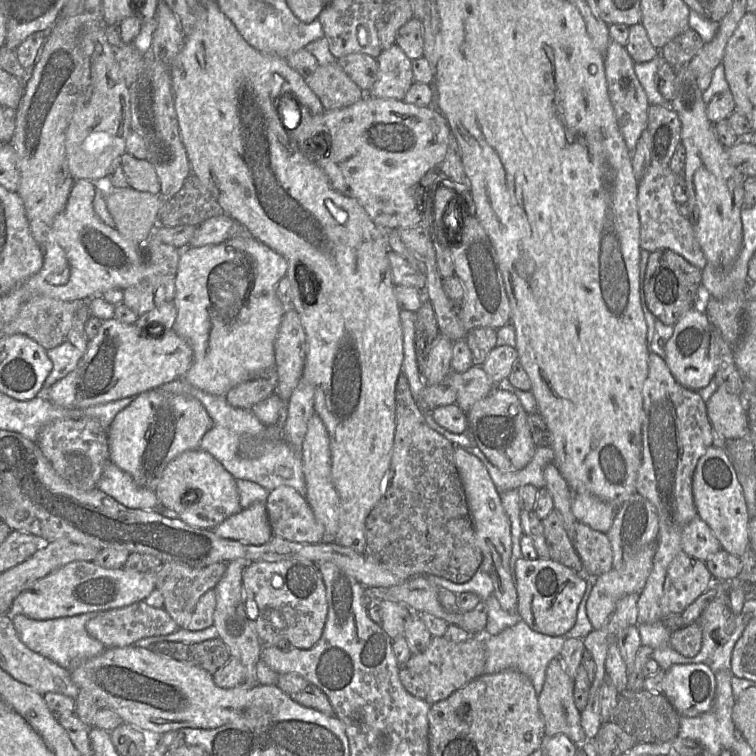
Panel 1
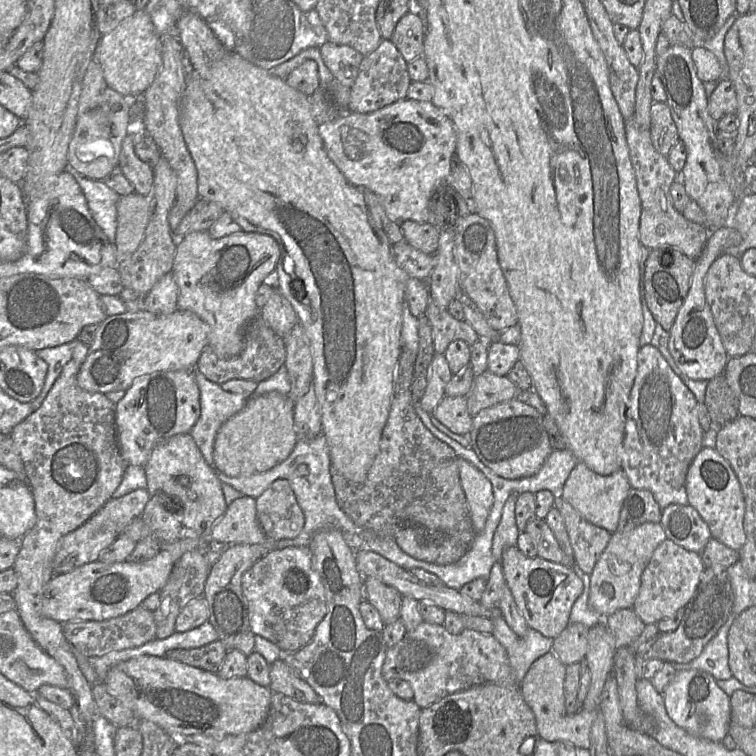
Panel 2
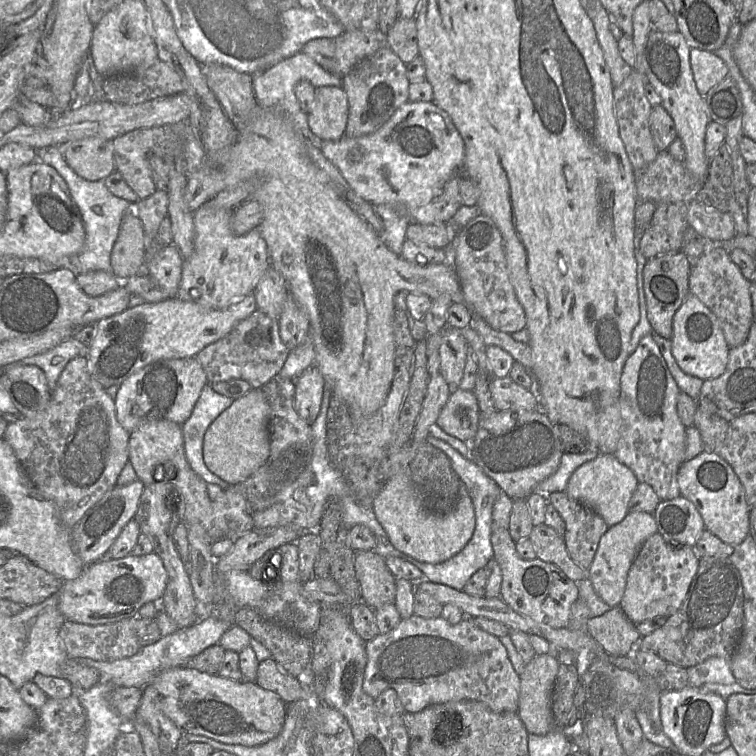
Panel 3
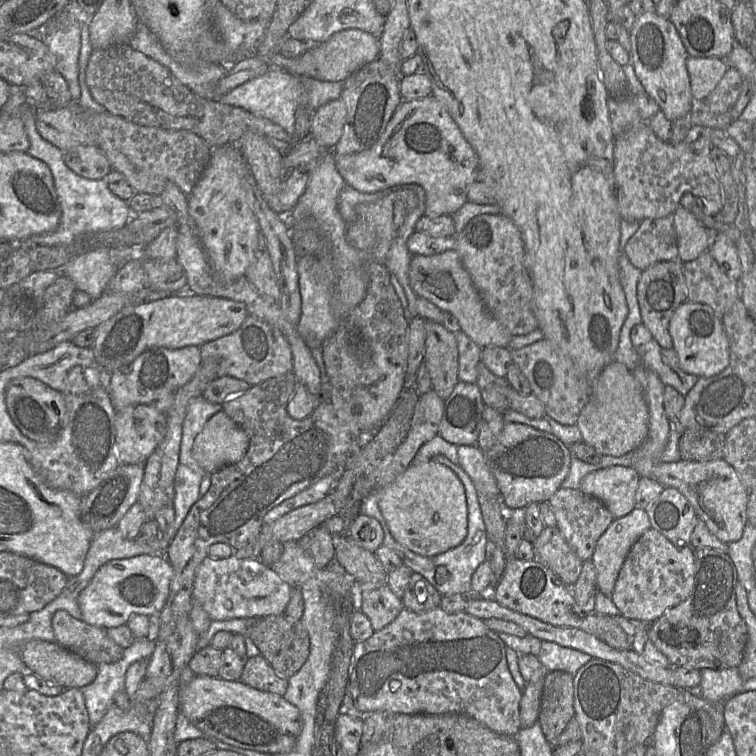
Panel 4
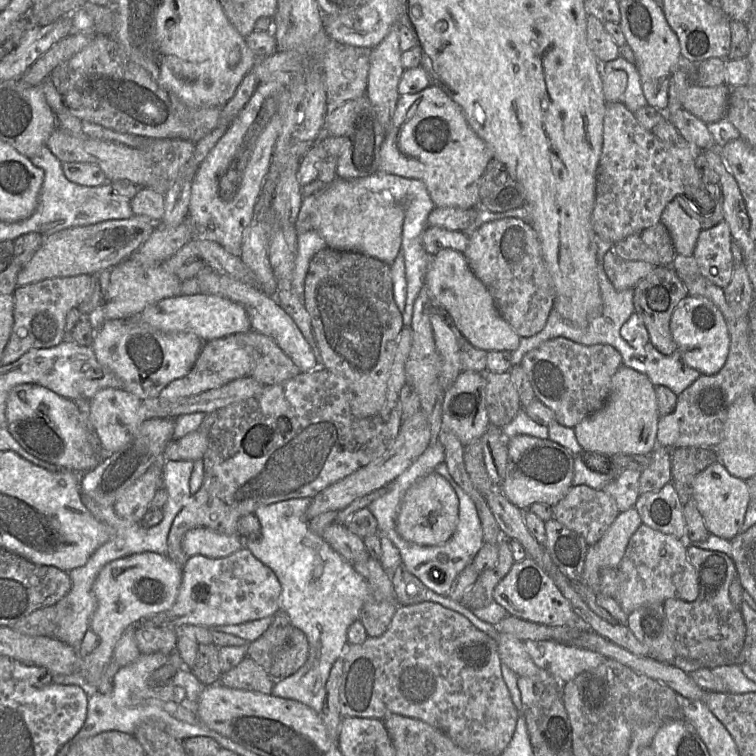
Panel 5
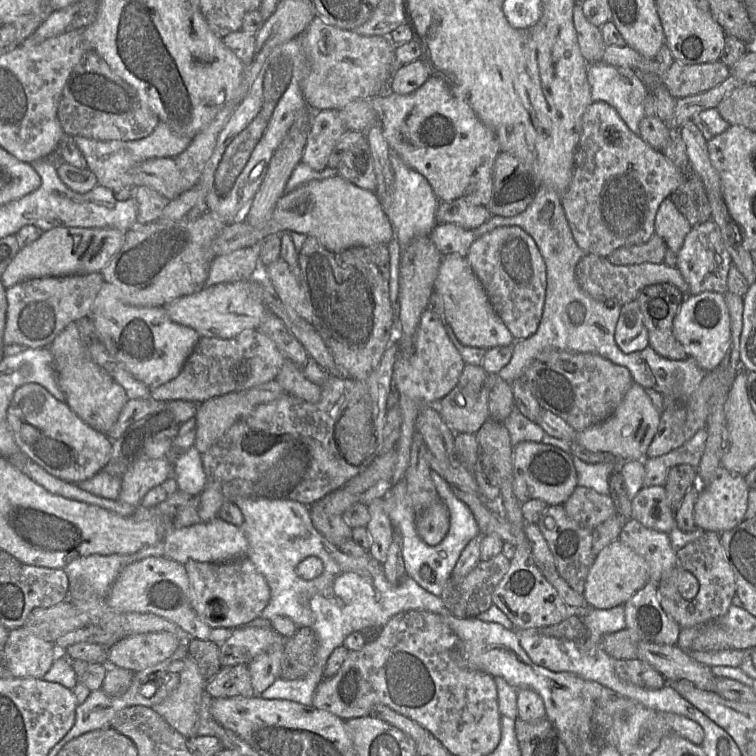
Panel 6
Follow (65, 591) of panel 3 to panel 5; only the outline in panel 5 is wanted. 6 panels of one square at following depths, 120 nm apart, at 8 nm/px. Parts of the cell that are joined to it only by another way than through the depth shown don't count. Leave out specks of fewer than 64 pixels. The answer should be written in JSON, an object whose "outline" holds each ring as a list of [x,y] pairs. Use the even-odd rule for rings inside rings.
{"outline":[[[143,552],[119,558],[101,569],[93,585],[97,608],[90,620],[90,630],[97,635],[99,645],[86,656],[80,656],[81,662],[78,671],[85,679],[88,691],[92,691],[92,686],[96,685],[102,672],[112,661],[115,647],[121,635],[141,619],[171,609],[177,600],[181,584],[182,569],[166,555],[153,552]]]}

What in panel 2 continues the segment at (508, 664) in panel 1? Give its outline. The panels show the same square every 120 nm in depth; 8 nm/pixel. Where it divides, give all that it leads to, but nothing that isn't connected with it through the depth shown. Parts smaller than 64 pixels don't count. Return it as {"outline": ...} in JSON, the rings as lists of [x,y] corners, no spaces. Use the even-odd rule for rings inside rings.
{"outline":[[[530,628],[524,637],[518,638],[515,644],[510,648],[507,648],[509,663],[513,670],[516,682],[519,683],[519,688],[521,681],[525,677],[532,663],[544,654],[551,652],[552,645],[553,639],[547,638],[541,635],[538,631]]]}

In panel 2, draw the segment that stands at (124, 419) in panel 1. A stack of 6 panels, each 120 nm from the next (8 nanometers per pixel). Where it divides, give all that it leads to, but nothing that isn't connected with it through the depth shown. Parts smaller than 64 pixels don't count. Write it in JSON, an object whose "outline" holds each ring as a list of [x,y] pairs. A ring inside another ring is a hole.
{"outline":[[[193,370],[156,371],[134,380],[124,397],[115,404],[115,428],[119,449],[124,461],[130,465],[144,466],[152,450],[170,437],[189,433],[200,415],[199,388]]]}

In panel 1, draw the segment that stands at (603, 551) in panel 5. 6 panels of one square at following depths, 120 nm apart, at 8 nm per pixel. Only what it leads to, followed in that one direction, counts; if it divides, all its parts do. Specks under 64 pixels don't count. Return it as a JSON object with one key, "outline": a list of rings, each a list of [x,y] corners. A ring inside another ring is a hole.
{"outline":[[[656,544],[641,548],[635,555],[623,561],[620,567],[613,567],[610,571],[595,579],[593,589],[586,604],[587,616],[594,630],[600,630],[614,613],[618,602],[628,594],[641,594],[651,573]]]}

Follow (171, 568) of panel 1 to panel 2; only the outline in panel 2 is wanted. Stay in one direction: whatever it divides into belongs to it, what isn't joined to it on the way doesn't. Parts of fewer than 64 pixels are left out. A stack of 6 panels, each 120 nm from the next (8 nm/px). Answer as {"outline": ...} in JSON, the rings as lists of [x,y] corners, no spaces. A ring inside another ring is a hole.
{"outline":[[[192,550],[183,554],[175,563],[169,579],[160,590],[160,606],[153,611],[156,624],[156,638],[165,639],[175,632],[175,622],[181,610],[193,599],[203,596],[205,583],[209,576],[210,564],[204,551]]]}

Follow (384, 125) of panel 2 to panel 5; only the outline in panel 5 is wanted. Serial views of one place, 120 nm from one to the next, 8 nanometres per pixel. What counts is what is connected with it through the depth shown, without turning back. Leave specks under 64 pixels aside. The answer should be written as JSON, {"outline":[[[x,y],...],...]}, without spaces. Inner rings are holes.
{"outline":[[[430,84],[418,93],[399,96],[390,130],[380,148],[378,172],[422,181],[435,207],[471,209],[478,207],[480,181],[492,159],[492,150],[469,126],[462,108],[441,88]]]}

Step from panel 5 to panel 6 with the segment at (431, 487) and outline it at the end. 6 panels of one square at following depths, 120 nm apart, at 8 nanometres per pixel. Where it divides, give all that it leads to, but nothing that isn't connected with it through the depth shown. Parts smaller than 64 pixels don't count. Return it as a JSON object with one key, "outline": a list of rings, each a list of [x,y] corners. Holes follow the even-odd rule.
{"outline":[[[440,499],[416,518],[416,531],[429,546],[438,545],[445,538],[449,527],[449,510]]]}

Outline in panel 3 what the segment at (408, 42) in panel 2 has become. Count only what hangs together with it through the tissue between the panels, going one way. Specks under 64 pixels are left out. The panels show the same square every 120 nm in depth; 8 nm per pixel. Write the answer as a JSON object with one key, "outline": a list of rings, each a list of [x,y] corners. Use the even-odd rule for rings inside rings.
{"outline":[[[398,18],[387,33],[386,44],[405,64],[413,61],[419,55],[415,18]]]}

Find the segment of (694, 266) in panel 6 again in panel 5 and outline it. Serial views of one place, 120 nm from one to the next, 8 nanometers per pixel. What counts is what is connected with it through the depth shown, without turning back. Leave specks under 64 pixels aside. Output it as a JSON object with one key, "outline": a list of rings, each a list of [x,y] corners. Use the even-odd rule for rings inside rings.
{"outline":[[[723,221],[701,230],[693,252],[701,275],[722,289],[728,286],[734,271],[731,245],[731,231]]]}

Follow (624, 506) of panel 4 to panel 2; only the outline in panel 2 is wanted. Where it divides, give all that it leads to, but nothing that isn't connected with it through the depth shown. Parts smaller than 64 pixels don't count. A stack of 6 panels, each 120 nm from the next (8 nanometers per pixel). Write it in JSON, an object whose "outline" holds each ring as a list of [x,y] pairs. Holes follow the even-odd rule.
{"outline":[[[578,462],[564,483],[561,497],[588,522],[613,534],[617,531],[620,511],[630,489],[623,469],[602,476],[590,470],[583,462]]]}

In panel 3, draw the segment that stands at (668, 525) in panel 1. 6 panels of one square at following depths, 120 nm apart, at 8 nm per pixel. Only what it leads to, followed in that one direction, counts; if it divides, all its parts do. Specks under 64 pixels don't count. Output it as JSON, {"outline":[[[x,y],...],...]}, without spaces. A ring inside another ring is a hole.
{"outline":[[[652,334],[642,337],[636,350],[627,358],[620,387],[622,425],[614,456],[635,474],[638,483],[649,484],[661,501],[680,496],[677,473],[685,461],[686,429],[676,408],[680,390]]]}

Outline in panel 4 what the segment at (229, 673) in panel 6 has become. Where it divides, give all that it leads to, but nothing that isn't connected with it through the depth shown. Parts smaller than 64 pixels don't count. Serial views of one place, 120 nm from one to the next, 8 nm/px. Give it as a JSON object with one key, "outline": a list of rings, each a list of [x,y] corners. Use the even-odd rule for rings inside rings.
{"outline":[[[261,655],[248,657],[244,661],[239,680],[255,689],[280,696],[285,694],[288,687],[288,679],[278,676]]]}

